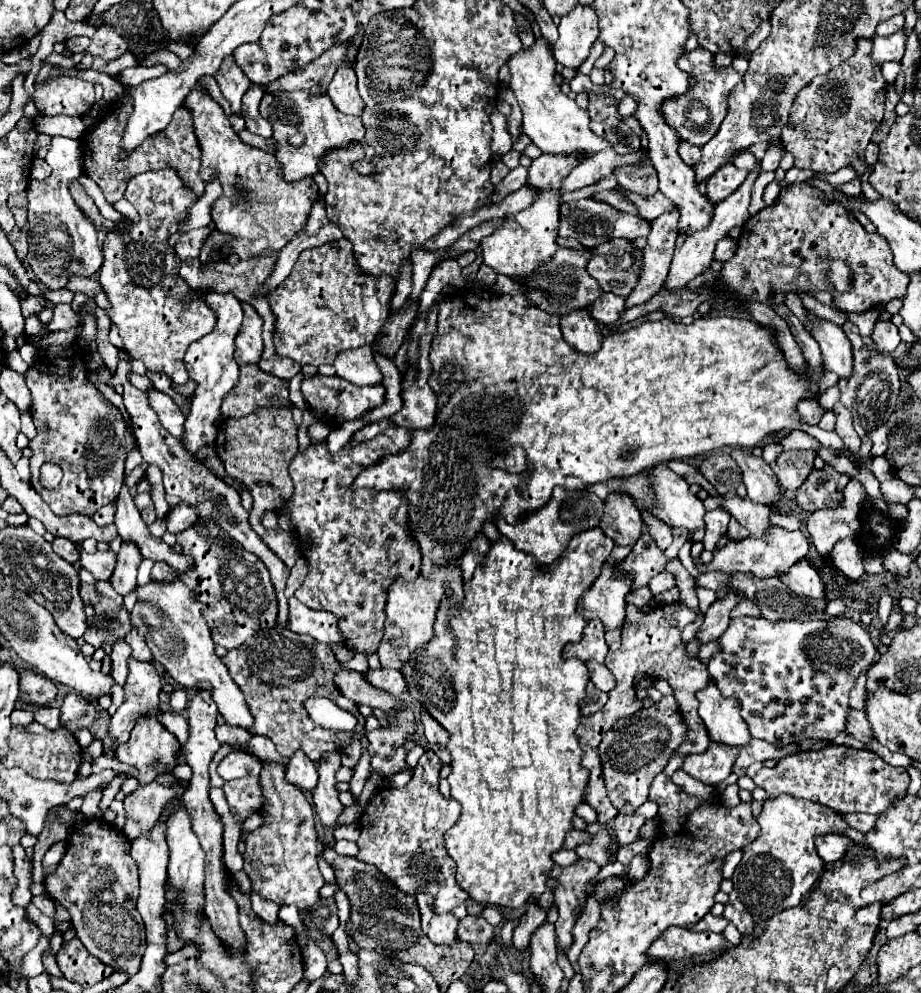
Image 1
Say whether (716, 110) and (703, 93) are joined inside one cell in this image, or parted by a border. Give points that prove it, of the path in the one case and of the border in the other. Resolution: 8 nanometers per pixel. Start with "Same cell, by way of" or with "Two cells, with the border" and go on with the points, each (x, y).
Same cell, by way of (712, 100)

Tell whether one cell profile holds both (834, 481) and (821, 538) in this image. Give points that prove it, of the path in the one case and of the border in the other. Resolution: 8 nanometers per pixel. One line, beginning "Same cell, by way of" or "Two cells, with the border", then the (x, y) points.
Two cells, with the border (806, 514), (824, 508), (838, 507), (838, 504), (841, 503), (843, 498), (843, 491), (845, 490), (845, 487), (848, 485), (848, 482), (851, 479)

